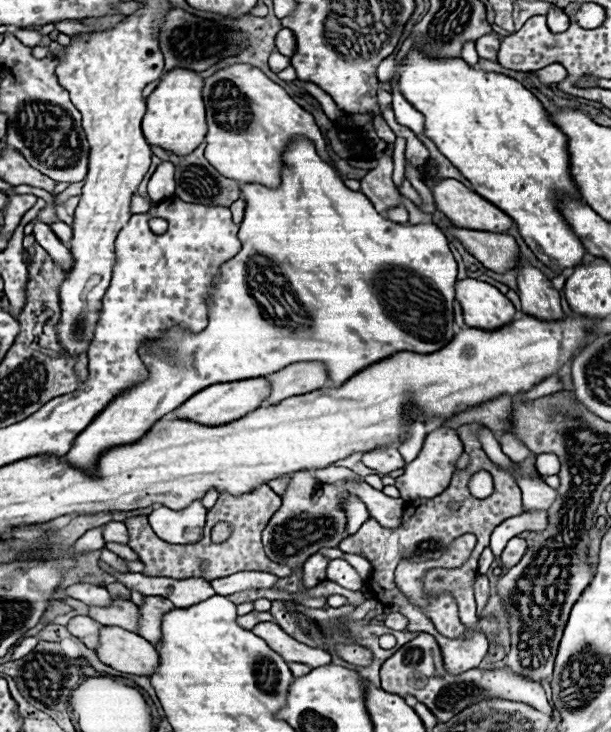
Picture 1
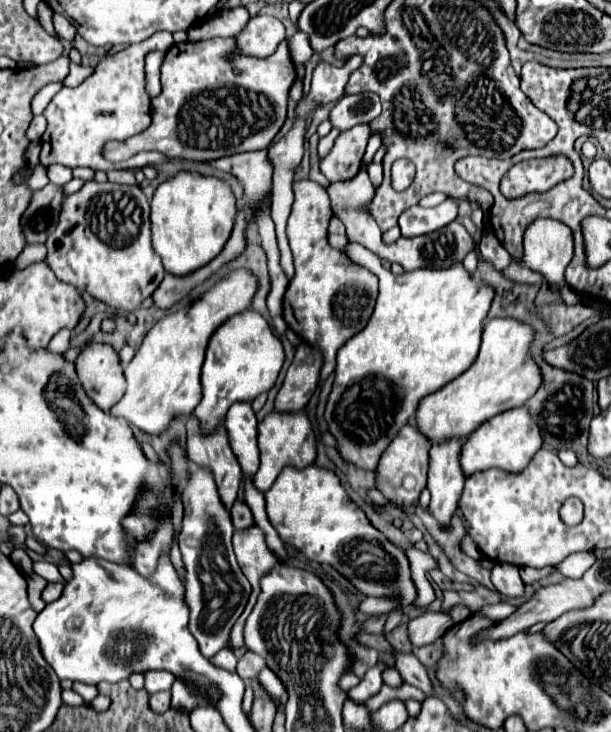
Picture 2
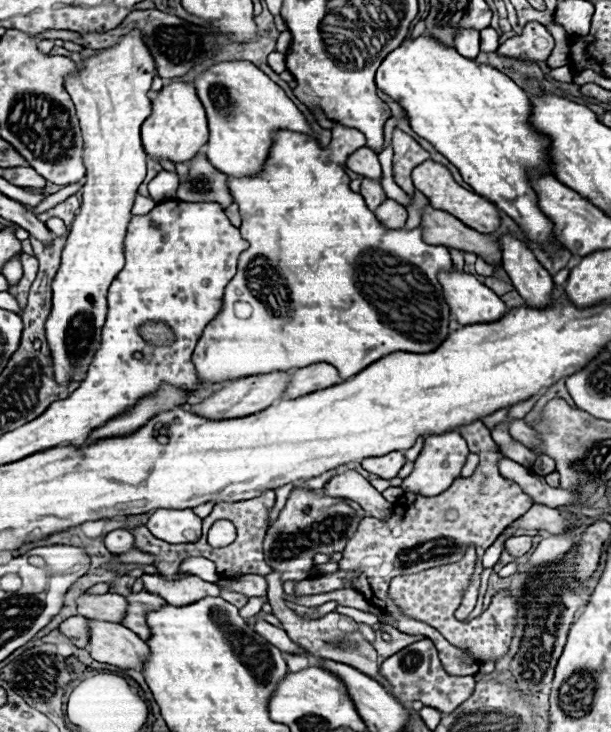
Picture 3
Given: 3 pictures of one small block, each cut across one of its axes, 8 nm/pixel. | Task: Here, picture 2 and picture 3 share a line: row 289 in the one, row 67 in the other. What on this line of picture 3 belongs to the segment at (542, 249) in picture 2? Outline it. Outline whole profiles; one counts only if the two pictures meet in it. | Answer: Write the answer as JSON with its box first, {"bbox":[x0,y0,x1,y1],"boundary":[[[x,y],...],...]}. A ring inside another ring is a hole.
{"bbox":[548,66,574,82],"boundary":[[[572,66],[552,68],[548,74],[550,74],[554,80],[558,80],[558,82],[572,82],[572,80],[574,80],[574,70],[572,70]]]}

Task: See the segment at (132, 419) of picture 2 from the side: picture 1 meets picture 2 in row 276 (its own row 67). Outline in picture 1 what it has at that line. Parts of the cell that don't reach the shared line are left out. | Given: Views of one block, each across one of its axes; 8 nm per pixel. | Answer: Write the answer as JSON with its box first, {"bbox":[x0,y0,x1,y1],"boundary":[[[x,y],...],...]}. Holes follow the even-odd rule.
{"bbox":[202,64,332,188],"boundary":[[[232,64],[204,78],[202,98],[208,120],[206,158],[226,178],[276,188],[280,184],[282,152],[294,136],[306,136],[312,140],[318,154],[332,162],[326,152],[326,140],[312,114],[300,108],[282,86],[250,64]]]}

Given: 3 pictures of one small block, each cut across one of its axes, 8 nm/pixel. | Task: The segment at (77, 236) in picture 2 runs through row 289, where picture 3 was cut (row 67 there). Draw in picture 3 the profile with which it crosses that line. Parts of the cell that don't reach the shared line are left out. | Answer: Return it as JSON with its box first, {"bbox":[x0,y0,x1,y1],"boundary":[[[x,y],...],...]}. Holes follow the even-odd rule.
{"bbox":[46,28,156,384],"boundary":[[[138,28],[130,30],[128,34],[120,36],[120,40],[100,50],[94,56],[84,58],[78,64],[78,72],[66,76],[66,90],[76,104],[76,114],[80,118],[82,134],[84,134],[84,166],[88,170],[86,184],[82,186],[82,206],[76,214],[70,234],[62,252],[62,264],[52,280],[52,314],[46,320],[46,338],[52,352],[54,362],[54,378],[60,384],[82,382],[86,378],[88,366],[94,358],[94,352],[100,348],[100,334],[106,318],[106,292],[116,274],[124,266],[124,252],[122,252],[122,238],[126,226],[132,218],[130,210],[134,198],[138,194],[138,186],[146,176],[146,160],[148,154],[144,152],[140,140],[140,126],[150,116],[150,98],[146,92],[150,90],[152,78],[156,76],[156,62],[142,42],[142,32]]]}

